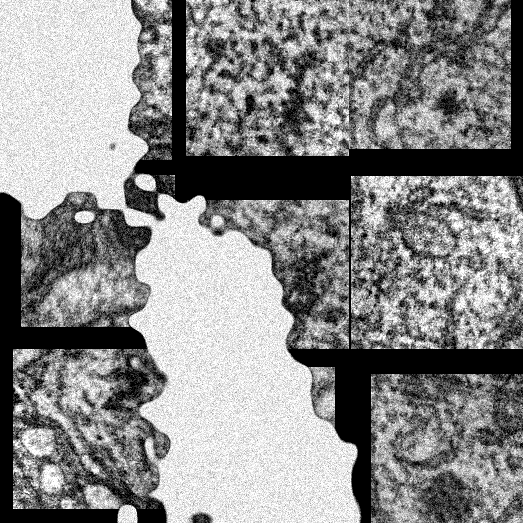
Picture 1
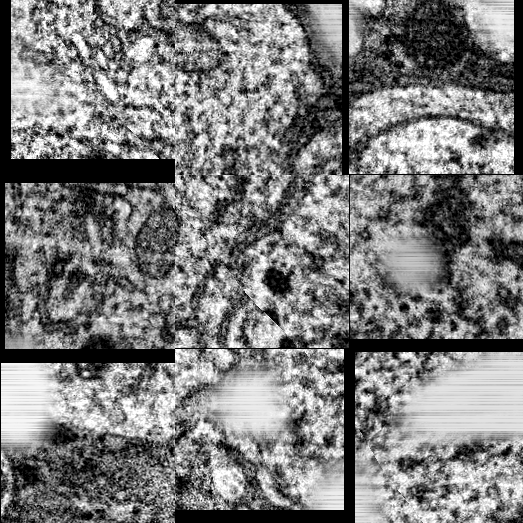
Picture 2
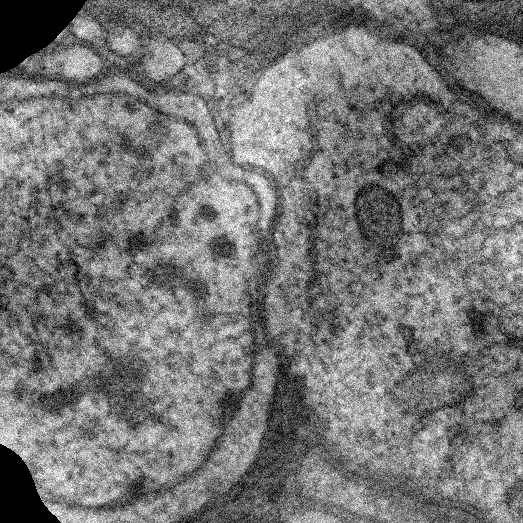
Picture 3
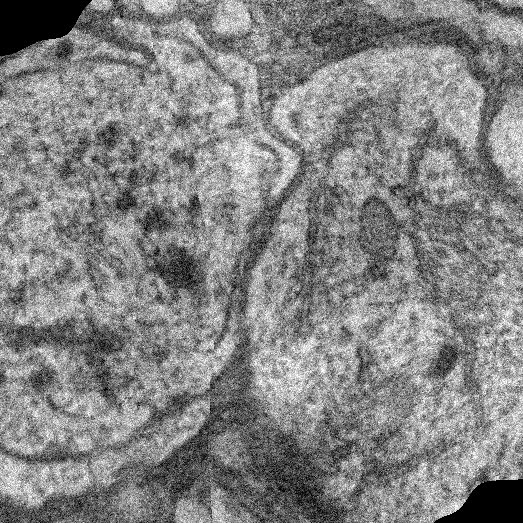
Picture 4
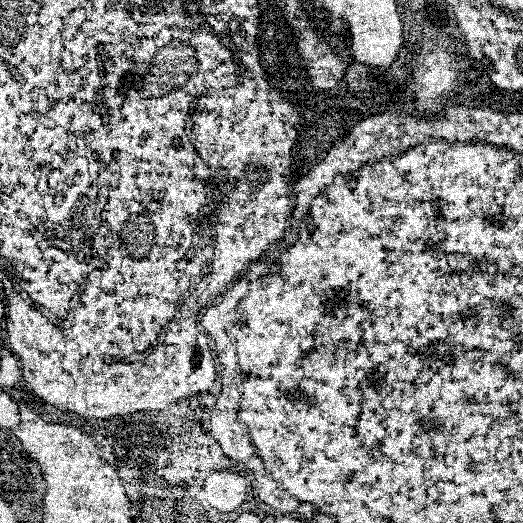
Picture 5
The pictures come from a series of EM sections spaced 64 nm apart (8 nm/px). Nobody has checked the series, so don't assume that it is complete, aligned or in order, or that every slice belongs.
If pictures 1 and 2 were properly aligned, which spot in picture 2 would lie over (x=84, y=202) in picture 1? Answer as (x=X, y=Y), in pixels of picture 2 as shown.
(x=367, y=44)

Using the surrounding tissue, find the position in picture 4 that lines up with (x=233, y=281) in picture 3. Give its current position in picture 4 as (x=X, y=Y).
(x=225, y=249)

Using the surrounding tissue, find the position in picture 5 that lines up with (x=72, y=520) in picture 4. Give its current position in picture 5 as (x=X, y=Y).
(x=501, y=82)

